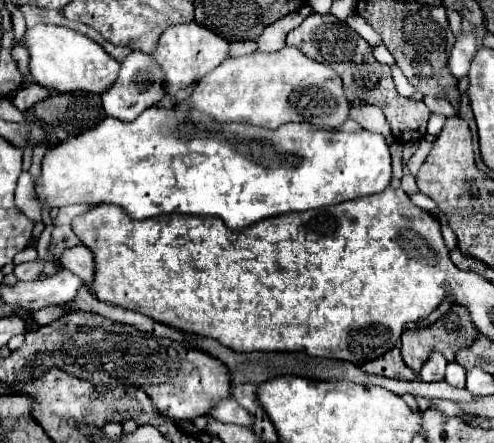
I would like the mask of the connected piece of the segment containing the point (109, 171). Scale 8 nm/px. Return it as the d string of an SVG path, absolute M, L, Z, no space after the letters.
M186 103L172 109L150 107L134 121L126 123L106 117L98 127L68 137L46 151L36 195L50 207L112 203L120 205L134 219L166 213L214 215L220 217L228 229L240 231L274 215L336 205L346 199L380 193L390 185L390 149L384 135L370 133L352 119L346 119L340 129L320 129L312 123L288 123L270 131L252 125L216 127L210 125L210 117L204 113L188 111Z

